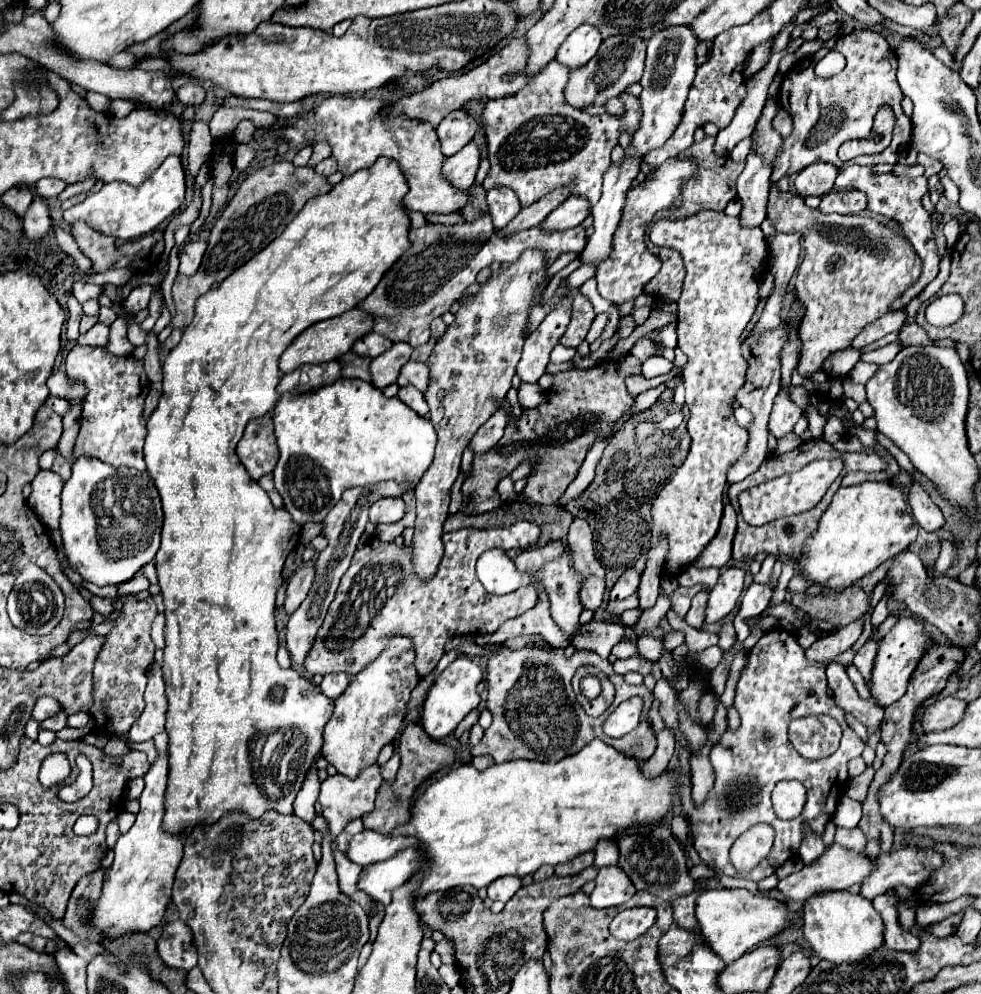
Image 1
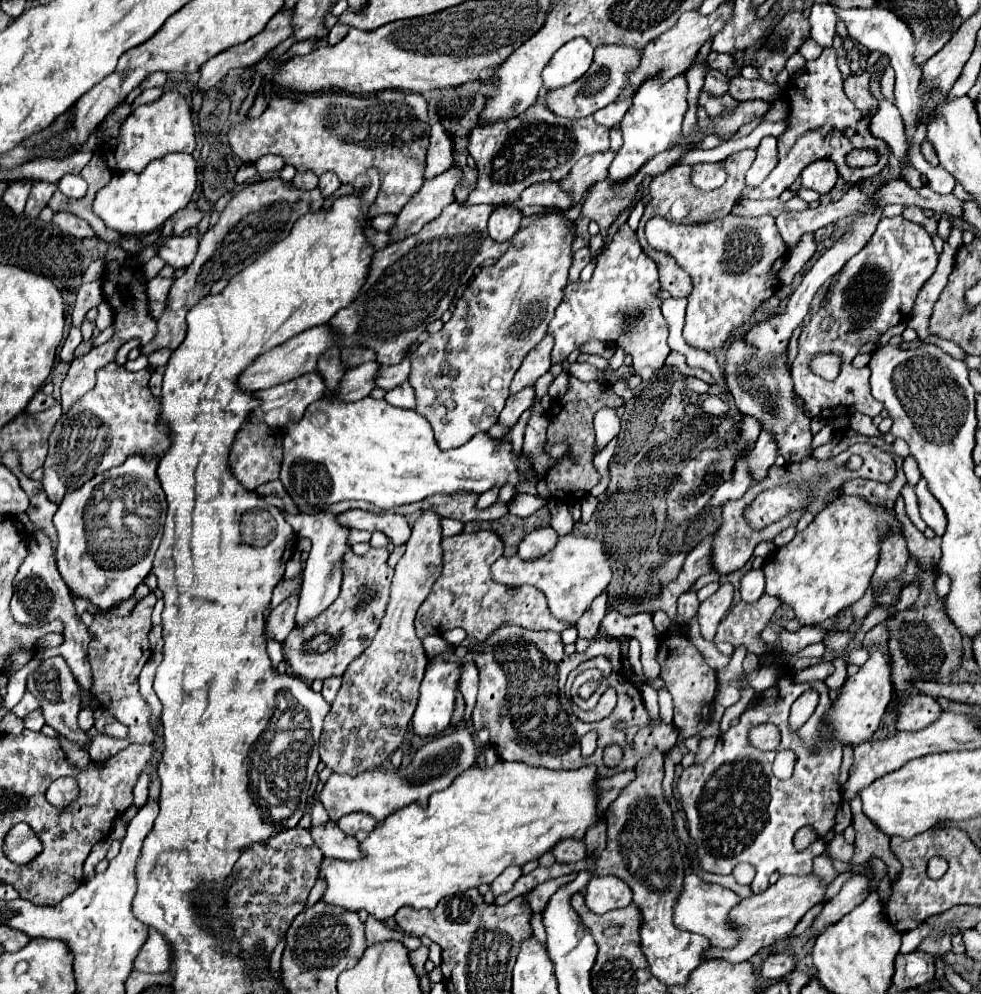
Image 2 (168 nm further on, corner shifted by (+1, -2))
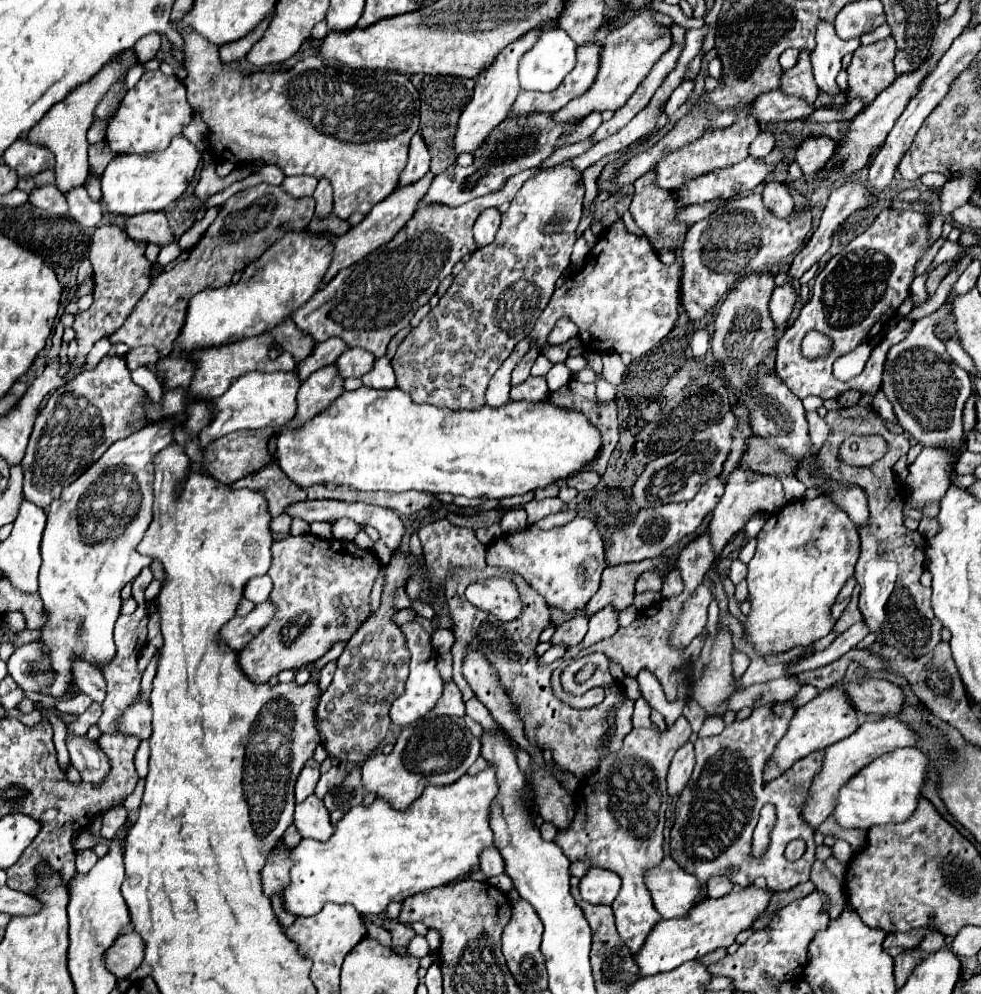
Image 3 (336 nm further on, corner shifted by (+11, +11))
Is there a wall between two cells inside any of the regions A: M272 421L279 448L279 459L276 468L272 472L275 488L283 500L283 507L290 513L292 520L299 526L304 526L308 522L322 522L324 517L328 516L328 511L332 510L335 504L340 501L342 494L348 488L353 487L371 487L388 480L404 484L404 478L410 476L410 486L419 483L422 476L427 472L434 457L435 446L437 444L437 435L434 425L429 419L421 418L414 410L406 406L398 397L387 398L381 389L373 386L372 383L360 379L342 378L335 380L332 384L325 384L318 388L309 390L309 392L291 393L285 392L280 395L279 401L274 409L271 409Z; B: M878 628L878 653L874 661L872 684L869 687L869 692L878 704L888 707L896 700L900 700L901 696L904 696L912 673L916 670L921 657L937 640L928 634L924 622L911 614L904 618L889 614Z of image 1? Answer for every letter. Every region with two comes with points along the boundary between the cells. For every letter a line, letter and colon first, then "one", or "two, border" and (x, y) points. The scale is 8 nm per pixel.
A: one
B: two, border (900, 617), (881, 638), (879, 643)

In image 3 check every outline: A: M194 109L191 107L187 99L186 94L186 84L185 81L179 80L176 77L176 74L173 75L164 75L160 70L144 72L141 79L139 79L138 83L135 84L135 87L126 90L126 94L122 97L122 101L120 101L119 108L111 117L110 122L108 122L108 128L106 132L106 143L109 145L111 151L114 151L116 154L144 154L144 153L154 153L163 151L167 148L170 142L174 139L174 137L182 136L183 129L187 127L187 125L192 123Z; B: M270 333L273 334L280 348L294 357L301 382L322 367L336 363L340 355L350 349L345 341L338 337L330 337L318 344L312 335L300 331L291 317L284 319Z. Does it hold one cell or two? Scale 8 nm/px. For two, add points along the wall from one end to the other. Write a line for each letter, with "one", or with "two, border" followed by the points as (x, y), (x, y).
A: one
B: two, border (317, 343), (306, 359), (296, 364)

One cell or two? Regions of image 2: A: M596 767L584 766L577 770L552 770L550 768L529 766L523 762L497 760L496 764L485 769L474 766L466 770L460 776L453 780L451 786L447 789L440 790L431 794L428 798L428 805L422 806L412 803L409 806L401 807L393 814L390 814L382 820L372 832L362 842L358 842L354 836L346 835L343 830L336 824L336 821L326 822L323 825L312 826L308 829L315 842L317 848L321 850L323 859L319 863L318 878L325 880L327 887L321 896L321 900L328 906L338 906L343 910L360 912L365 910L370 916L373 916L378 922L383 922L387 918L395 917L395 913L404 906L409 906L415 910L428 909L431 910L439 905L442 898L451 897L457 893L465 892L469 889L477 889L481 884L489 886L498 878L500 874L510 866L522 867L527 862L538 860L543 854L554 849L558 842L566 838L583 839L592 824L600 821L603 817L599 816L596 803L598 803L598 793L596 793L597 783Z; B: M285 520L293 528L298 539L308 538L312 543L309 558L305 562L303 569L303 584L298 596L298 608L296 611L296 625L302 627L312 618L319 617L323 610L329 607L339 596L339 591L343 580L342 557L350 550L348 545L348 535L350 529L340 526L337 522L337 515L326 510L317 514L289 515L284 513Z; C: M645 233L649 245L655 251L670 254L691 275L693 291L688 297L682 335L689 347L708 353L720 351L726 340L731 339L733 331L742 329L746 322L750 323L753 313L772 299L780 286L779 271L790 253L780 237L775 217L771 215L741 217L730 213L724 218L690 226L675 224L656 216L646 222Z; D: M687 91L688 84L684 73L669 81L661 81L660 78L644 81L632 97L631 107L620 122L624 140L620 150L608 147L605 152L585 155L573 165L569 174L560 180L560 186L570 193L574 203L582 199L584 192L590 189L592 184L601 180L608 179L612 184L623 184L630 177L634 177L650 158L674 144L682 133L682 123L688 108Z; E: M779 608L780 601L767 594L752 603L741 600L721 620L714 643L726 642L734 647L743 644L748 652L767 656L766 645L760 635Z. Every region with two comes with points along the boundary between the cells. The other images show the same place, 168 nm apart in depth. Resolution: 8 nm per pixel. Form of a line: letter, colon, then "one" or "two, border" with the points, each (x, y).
A: two, border (360, 842), (358, 844), (361, 852), (360, 857), (352, 860), (324, 857)
B: one
C: one
D: two, border (618, 151), (607, 168), (607, 178)
E: one

